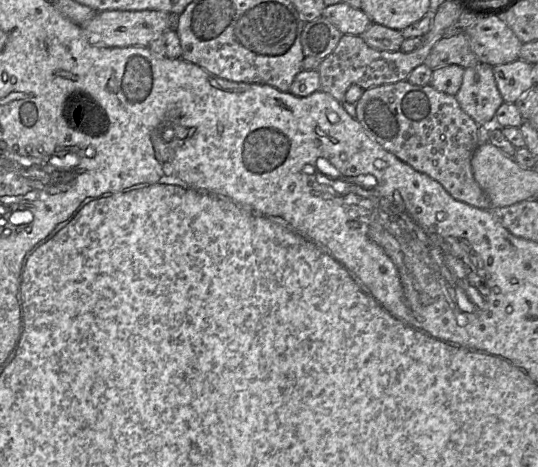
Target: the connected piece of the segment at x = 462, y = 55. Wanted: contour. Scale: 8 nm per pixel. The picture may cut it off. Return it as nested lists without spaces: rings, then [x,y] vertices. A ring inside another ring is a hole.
[[[464,33],[453,37],[443,37],[434,45],[424,61],[424,64],[432,70],[449,65],[468,68],[477,63],[477,57]]]

